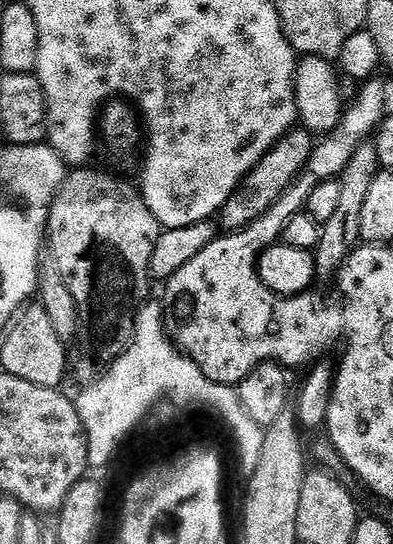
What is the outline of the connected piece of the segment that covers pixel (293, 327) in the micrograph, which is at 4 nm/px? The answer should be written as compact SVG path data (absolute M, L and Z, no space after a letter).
M286 194L281 196L266 214L260 217L258 221L252 222L242 231L222 234L219 240L218 237L211 239L210 244L202 252L196 254L182 269L177 270L176 274L172 274L170 280L165 281L163 288L166 289L162 292L162 306L160 305L160 319L164 325L165 335L172 341L173 347L192 361L212 383L236 386L241 380L248 378L248 374L252 369L267 362L280 364L287 369L293 370L293 368L300 367L301 364L309 365L311 361L321 357L331 347L330 336L334 336L334 324L330 324L330 328L322 328L322 320L318 316L319 313L315 309L310 309L310 304L306 301L306 298L276 298L274 293L268 290L268 286L264 286L264 282L258 273L258 261L262 253L281 237L282 231L285 230L286 224L289 223L292 217L292 211L290 211L292 202L289 198L290 196Z

